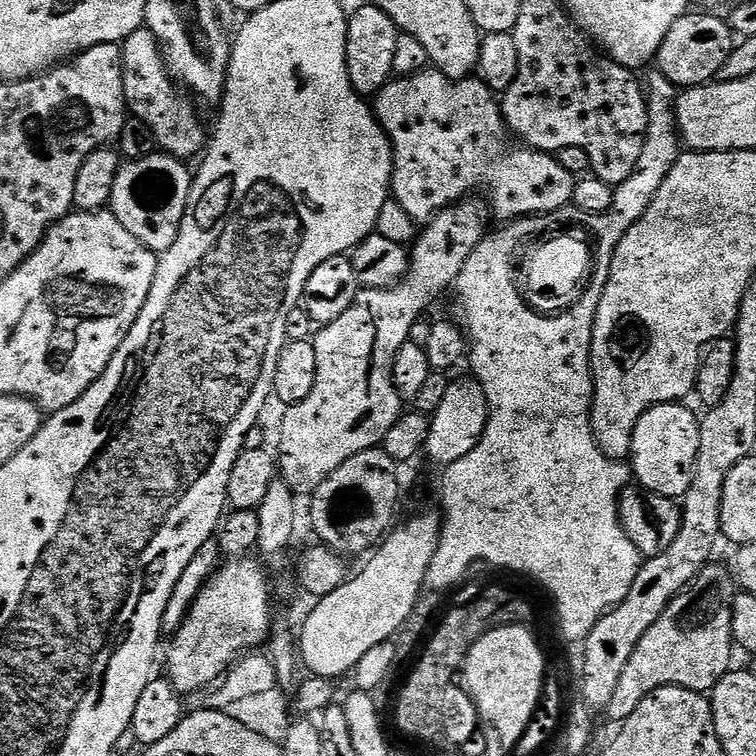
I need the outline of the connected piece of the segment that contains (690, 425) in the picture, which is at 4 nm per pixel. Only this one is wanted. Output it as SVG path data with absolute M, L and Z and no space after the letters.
M681 402L656 404L634 426L630 467L639 487L659 496L683 498L690 490L698 458L701 417L686 410Z

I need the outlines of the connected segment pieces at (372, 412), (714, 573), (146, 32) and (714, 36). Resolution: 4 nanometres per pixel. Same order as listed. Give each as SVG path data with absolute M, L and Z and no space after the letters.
M465 198L444 208L437 216L432 217L419 229L418 235L410 248L410 263L408 273L404 275L404 279L398 284L393 284L390 288L365 288L357 291L354 302L350 306L350 310L345 310L340 317L334 318L334 322L323 325L315 333L314 339L311 341L314 348L314 354L317 355L317 374L314 378L313 389L310 394L302 401L296 404L289 404L283 409L284 417L280 420L280 452L278 451L278 476L279 479L286 482L286 486L290 488L293 494L300 498L311 497L314 490L318 490L318 486L322 486L322 482L326 482L326 478L330 478L330 474L334 474L334 470L338 470L338 466L342 466L342 462L346 462L350 458L354 458L354 454L358 454L362 450L370 450L377 447L383 441L384 436L390 430L390 426L394 426L394 422L402 415L402 401L400 395L394 390L394 382L392 381L392 367L394 366L394 358L398 354L398 350L402 350L402 346L408 343L408 335L410 334L410 326L414 326L414 322L418 322L425 315L424 312L444 291L451 289L455 285L457 278L460 276L462 266L466 266L466 258L470 258L470 254L474 254L474 246L478 246L478 242L482 242L486 235L486 229L489 227L490 221L490 205L484 198Z
M719 562L700 568L695 578L669 602L626 662L617 689L606 707L608 720L619 726L638 710L642 698L659 688L678 686L705 694L733 667L732 607L738 591L733 573Z
M148 27L139 28L124 40L120 63L124 65L124 103L129 113L148 127L155 147L177 158L199 157L206 144L206 132L204 136L204 124L196 113L197 105L172 79L164 62L162 45Z
M689 11L674 22L654 59L655 67L680 90L713 83L720 75L722 62L730 58L734 47L733 30L723 15L696 11Z

